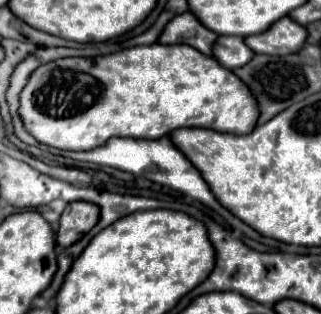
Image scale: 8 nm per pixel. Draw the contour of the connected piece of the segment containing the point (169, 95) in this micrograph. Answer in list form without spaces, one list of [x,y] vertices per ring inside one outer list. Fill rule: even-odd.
[[[191,45],[131,47],[111,55],[85,59],[69,57],[41,65],[21,93],[19,113],[27,131],[45,145],[69,151],[89,151],[111,137],[159,139],[181,127],[207,127],[223,133],[251,133],[257,127],[259,103],[249,87],[215,57],[207,57]]]

